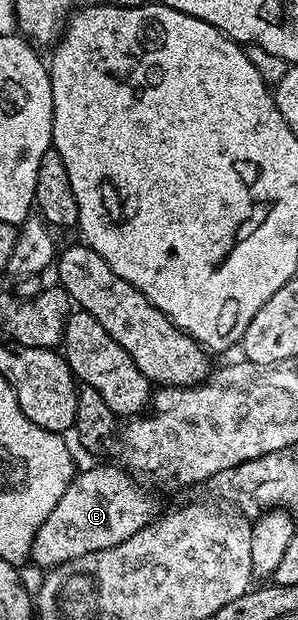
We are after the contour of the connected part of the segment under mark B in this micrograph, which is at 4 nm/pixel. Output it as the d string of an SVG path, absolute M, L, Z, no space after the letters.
M100 463L73 474L66 493L58 497L54 509L50 509L50 515L36 531L31 562L36 562L40 569L56 567L74 557L118 545L152 522L157 514L155 497L147 495L123 466L115 466Z

